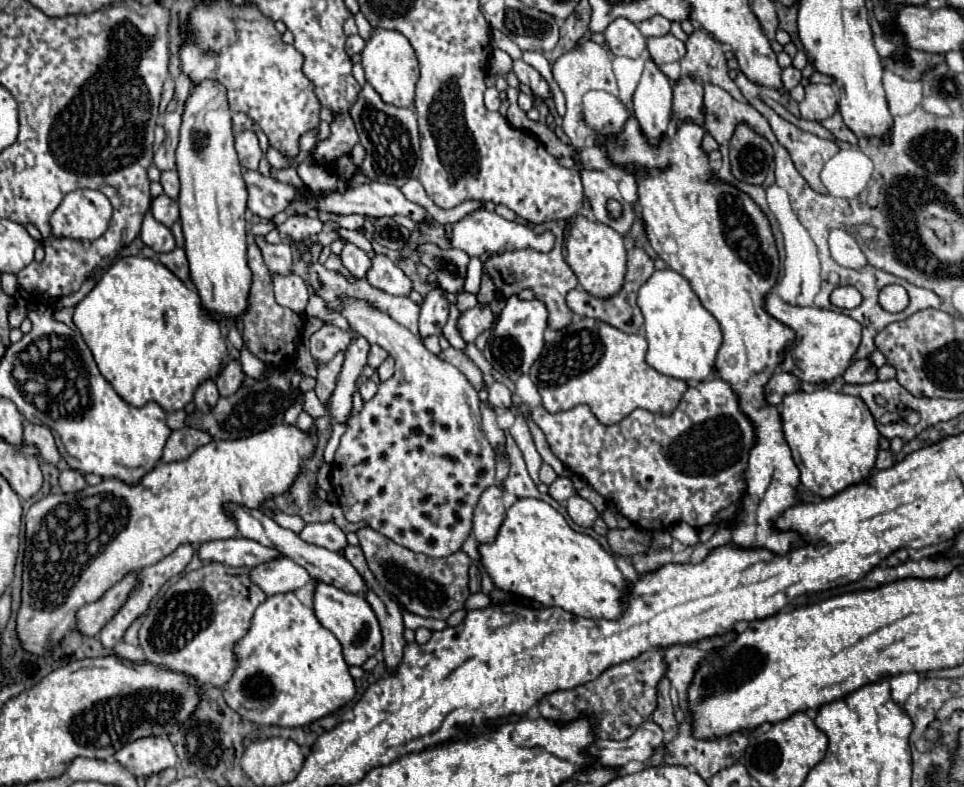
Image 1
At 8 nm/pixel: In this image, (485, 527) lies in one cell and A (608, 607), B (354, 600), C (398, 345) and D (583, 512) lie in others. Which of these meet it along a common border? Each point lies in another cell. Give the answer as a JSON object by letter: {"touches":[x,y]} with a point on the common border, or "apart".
{"A":{"touches":[497,531]},"B":"apart","C":{"touches":[477,503]},"D":"apart"}

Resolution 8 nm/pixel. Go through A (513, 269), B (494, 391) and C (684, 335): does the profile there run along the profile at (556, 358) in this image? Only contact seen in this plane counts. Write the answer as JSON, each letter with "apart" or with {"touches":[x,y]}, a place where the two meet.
{"A":{"touches":[564,326]},"B":"apart","C":{"touches":[655,368]}}

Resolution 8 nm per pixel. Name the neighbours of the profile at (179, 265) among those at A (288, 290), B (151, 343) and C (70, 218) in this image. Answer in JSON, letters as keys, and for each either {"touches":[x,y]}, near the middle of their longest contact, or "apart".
{"A":"apart","B":{"touches":[170,270]},"C":"apart"}

